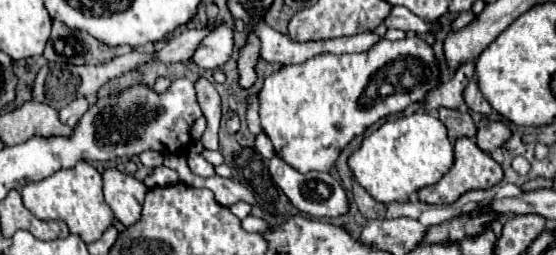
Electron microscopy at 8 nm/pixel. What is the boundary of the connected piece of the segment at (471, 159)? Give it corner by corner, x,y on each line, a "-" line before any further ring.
460,137
456,139
454,143
454,165
450,167
450,171
444,175
444,179
438,183
438,185
430,185
430,187
424,187
418,191
418,199
422,203
428,203
428,205
448,205
448,203
454,203
460,195
464,195
466,191
472,191
472,189
490,189
494,187
496,183
502,181
502,167
484,151
478,149
478,145
468,139
468,137

